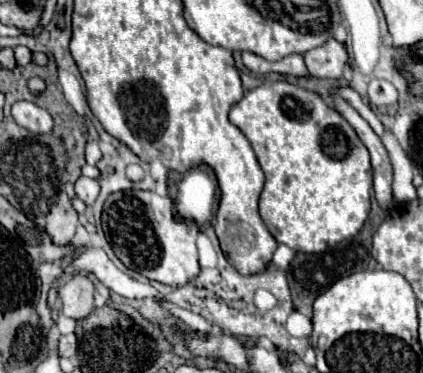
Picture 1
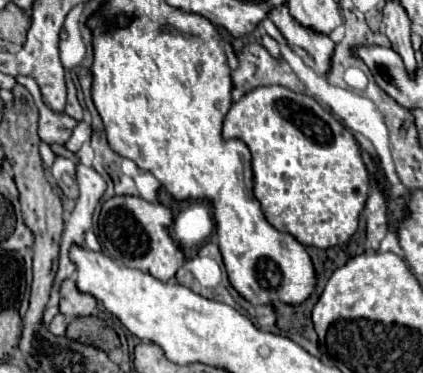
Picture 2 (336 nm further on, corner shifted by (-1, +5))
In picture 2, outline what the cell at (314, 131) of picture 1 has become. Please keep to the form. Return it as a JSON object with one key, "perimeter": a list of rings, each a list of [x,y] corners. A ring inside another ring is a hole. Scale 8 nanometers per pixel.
{"perimeter":[[[259,86],[243,94],[241,100],[229,108],[223,122],[223,138],[243,140],[251,150],[253,194],[261,202],[265,218],[271,226],[281,232],[287,230],[291,236],[303,242],[303,246],[315,248],[343,244],[355,234],[359,214],[369,192],[369,172],[363,164],[361,150],[353,134],[341,126],[315,98],[297,94],[285,86]],[[305,214],[309,214],[307,224],[299,224],[297,220]]]}

